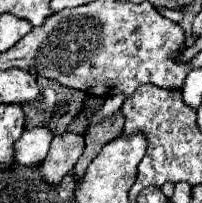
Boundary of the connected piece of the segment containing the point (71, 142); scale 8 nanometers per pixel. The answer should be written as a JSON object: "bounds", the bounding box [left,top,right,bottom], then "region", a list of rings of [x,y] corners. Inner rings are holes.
{"bounds":[39,132,85,186],"region":[[[63,132],[53,138],[47,158],[39,164],[39,172],[43,180],[51,186],[59,186],[59,182],[73,170],[81,152],[85,148],[85,140],[79,134]]]}

